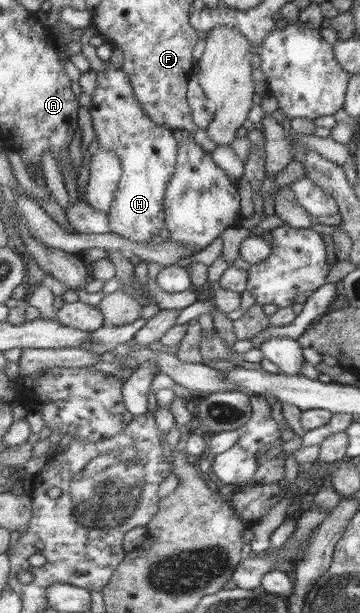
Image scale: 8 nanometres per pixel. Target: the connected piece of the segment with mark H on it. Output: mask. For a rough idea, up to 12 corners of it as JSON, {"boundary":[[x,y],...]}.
{"boundary":[[104,61],[88,108],[122,175],[109,232],[148,244],[163,228],[172,129],[154,124],[122,66]]}

